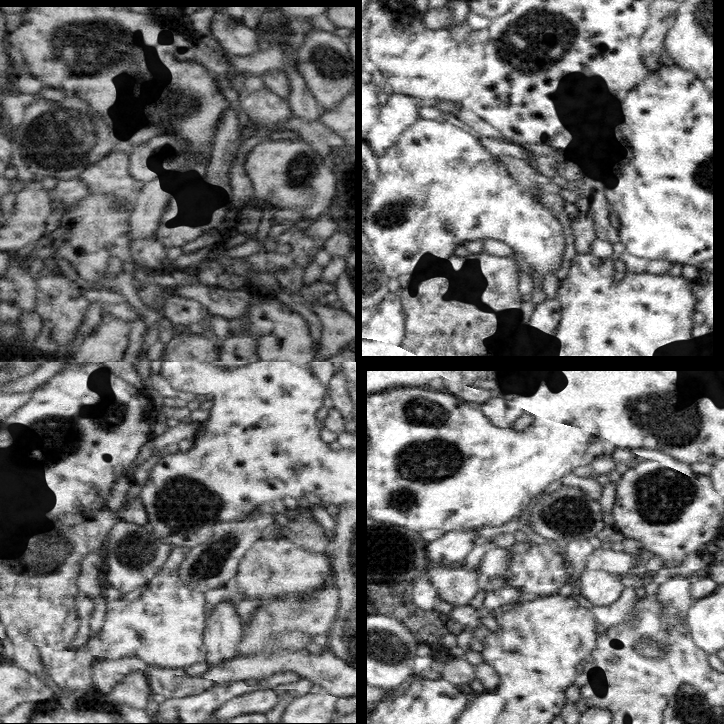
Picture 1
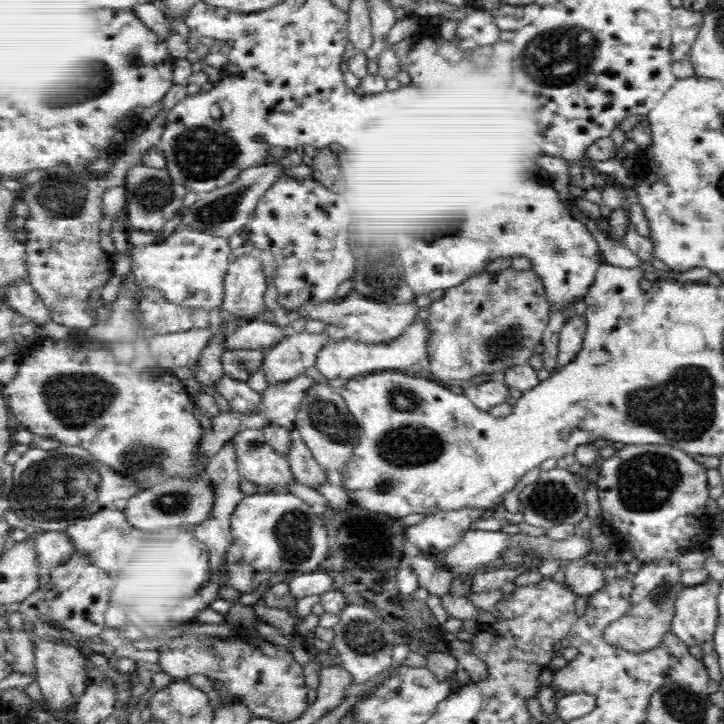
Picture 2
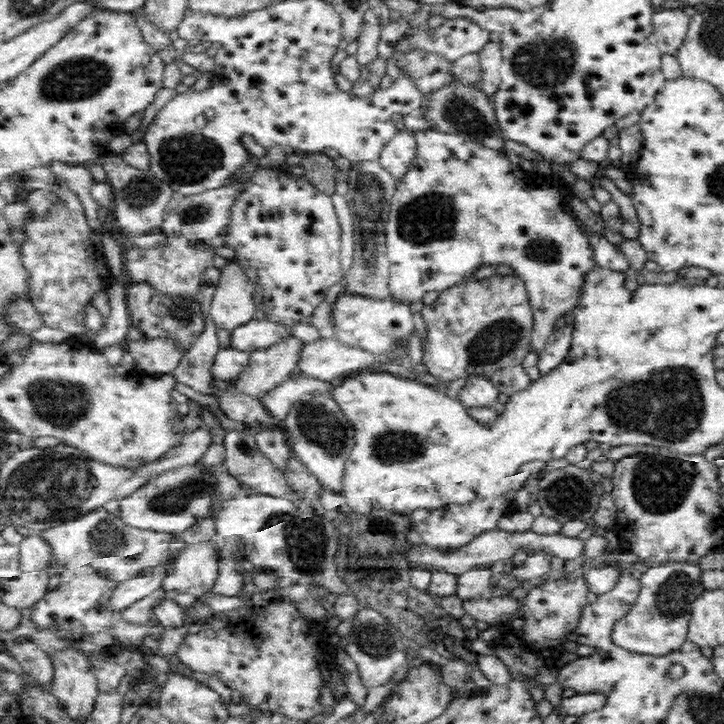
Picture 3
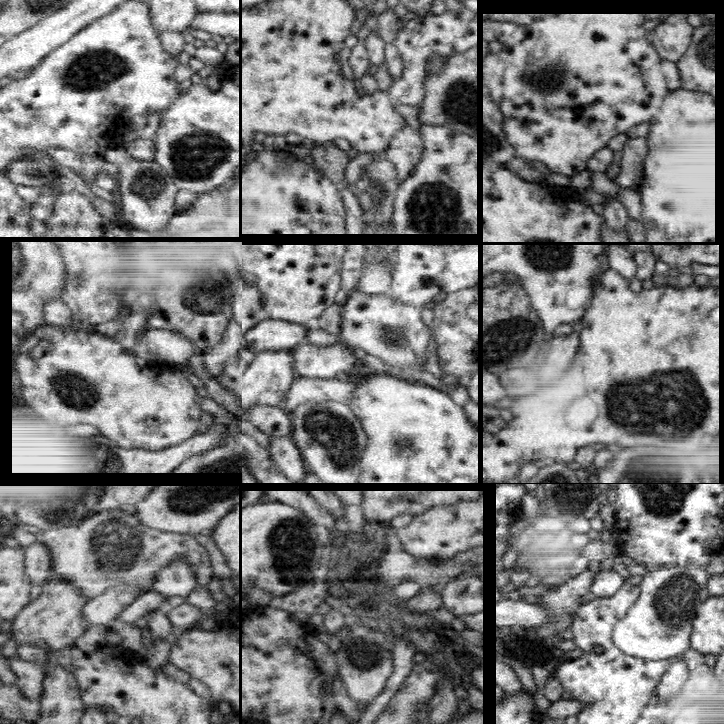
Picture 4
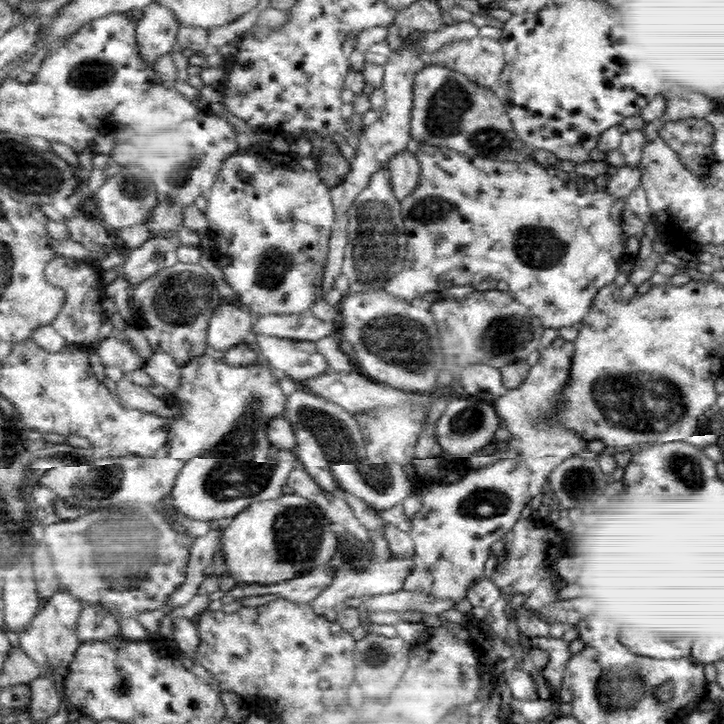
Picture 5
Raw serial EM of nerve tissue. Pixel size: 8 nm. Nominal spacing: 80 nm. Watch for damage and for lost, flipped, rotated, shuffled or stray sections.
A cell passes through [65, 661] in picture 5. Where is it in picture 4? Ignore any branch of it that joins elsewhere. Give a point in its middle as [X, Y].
[53, 621]

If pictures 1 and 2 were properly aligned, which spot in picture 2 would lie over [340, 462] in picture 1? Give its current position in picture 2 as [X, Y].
[361, 106]

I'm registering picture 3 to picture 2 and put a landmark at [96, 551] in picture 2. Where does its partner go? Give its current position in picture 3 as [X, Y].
[84, 553]

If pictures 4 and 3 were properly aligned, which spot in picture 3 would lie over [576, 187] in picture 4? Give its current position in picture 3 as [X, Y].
[574, 176]

